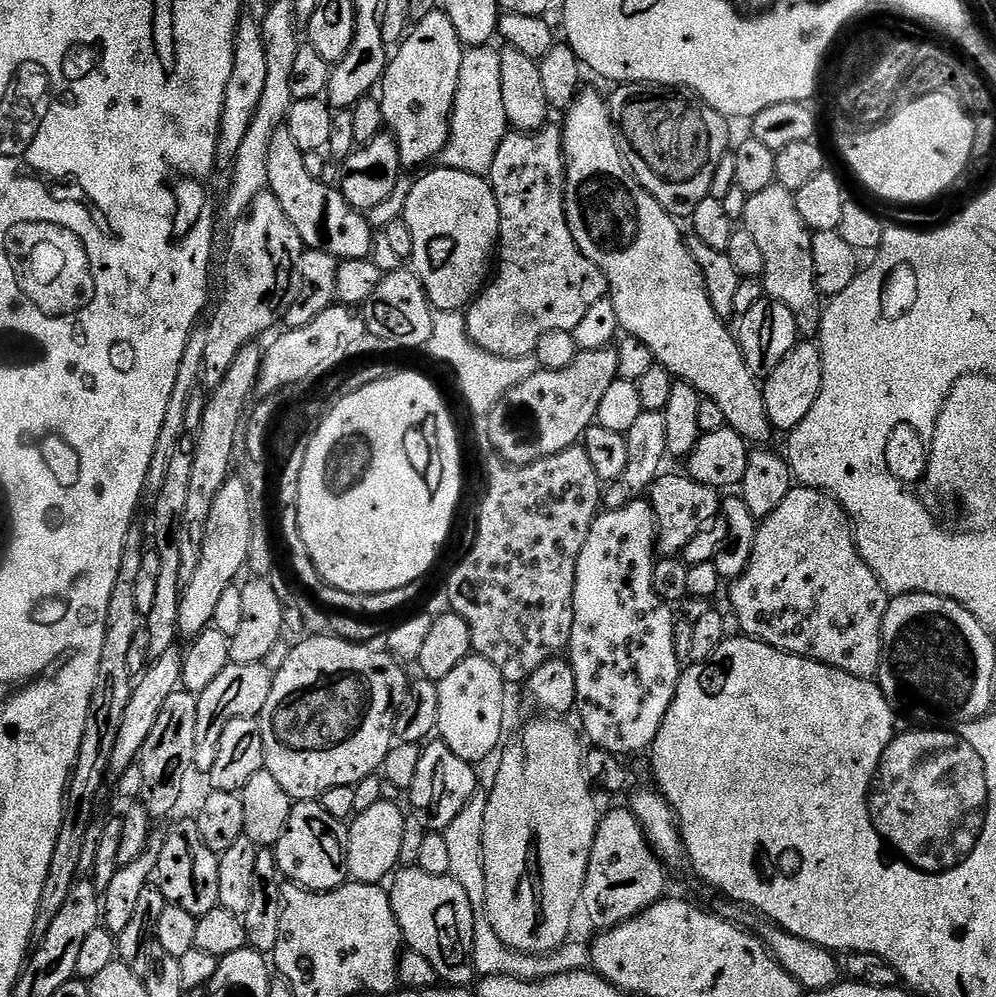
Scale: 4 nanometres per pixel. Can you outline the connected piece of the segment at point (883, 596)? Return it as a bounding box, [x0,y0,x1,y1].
[730,486,890,680]

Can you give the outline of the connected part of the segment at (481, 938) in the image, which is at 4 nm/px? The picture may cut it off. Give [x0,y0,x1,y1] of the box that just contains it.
[443,794,590,980]

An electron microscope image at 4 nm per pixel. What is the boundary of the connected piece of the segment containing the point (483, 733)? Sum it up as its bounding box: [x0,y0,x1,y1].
[436,654,506,766]

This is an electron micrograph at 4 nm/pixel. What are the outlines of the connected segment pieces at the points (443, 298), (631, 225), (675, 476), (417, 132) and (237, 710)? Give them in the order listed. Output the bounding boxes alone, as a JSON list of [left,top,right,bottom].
[[402,167,500,312],[562,87,773,442],[650,472,722,557],[378,10,465,169],[194,663,273,773]]

